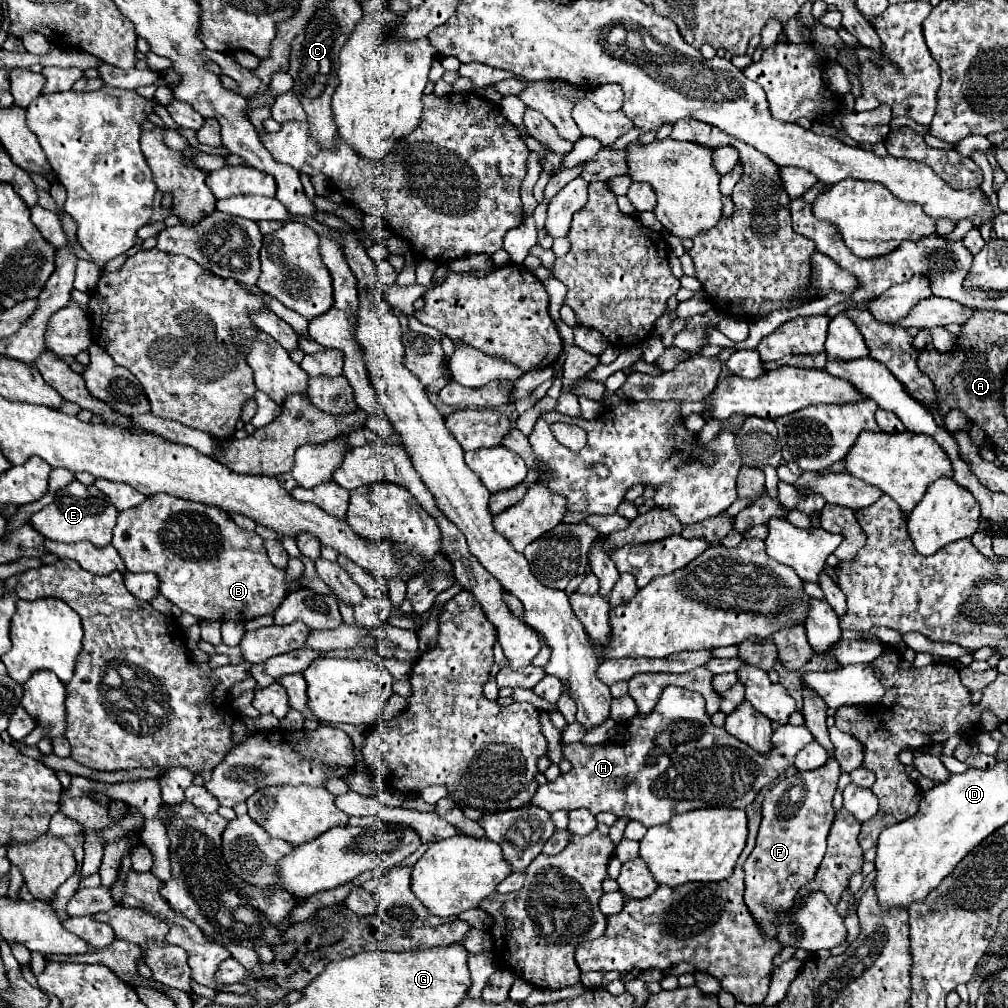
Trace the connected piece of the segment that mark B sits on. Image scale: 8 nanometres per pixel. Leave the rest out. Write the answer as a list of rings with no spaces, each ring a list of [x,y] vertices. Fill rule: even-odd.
[[[169,494],[149,496],[141,506],[121,512],[113,530],[113,546],[125,560],[129,572],[155,572],[161,582],[161,594],[183,612],[193,614],[197,620],[253,620],[265,614],[273,614],[287,594],[305,588],[303,576],[287,582],[287,570],[271,566],[263,538],[255,532],[245,532],[239,528],[225,510]]]

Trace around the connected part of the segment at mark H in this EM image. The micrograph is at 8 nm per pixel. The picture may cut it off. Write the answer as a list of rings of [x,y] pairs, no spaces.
[[[667,686],[653,708],[651,714],[637,714],[627,722],[629,740],[623,744],[605,742],[605,746],[595,744],[587,746],[583,742],[575,744],[563,744],[563,758],[573,764],[573,768],[567,774],[559,774],[555,782],[547,782],[539,786],[537,794],[533,796],[533,804],[547,810],[575,810],[575,808],[587,808],[593,816],[601,812],[613,812],[617,818],[629,818],[637,820],[641,824],[657,826],[671,820],[673,814],[697,810],[697,808],[711,808],[711,806],[723,806],[723,808],[747,808],[757,792],[777,780],[789,766],[793,766],[797,752],[813,742],[811,732],[805,726],[781,726],[773,732],[773,750],[769,754],[757,754],[751,746],[745,746],[745,742],[739,742],[733,738],[723,726],[715,726],[711,722],[711,716],[705,710],[705,698],[697,692],[679,688],[679,686]]]

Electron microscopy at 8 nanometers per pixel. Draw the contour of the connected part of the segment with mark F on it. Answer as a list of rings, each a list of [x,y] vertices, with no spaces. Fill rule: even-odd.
[[[831,760],[817,770],[797,772],[791,778],[781,780],[765,794],[757,844],[743,870],[745,904],[757,918],[757,924],[769,936],[775,936],[775,912],[789,910],[795,902],[797,892],[817,874],[817,866],[821,864],[821,858],[825,854],[827,836],[835,818],[831,800],[837,788],[839,774],[839,764]]]

